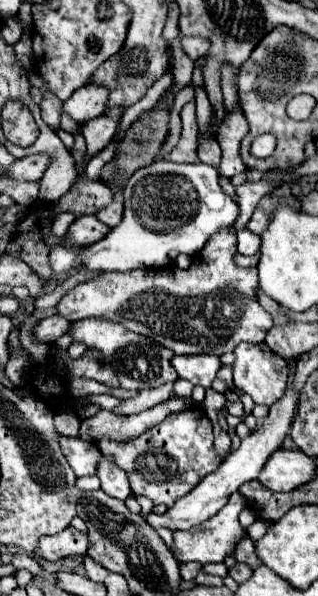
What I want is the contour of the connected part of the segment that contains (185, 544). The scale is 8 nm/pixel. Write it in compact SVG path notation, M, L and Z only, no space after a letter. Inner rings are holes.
M233 493L229 497L229 503L223 507L223 511L219 511L219 515L215 515L215 519L209 519L187 531L173 531L173 553L177 555L177 561L179 563L197 561L201 565L221 563L225 559L225 555L233 553L233 547L239 541L239 537L245 535L245 529L237 521L241 509L245 509L245 507L247 507L245 499L239 493Z

